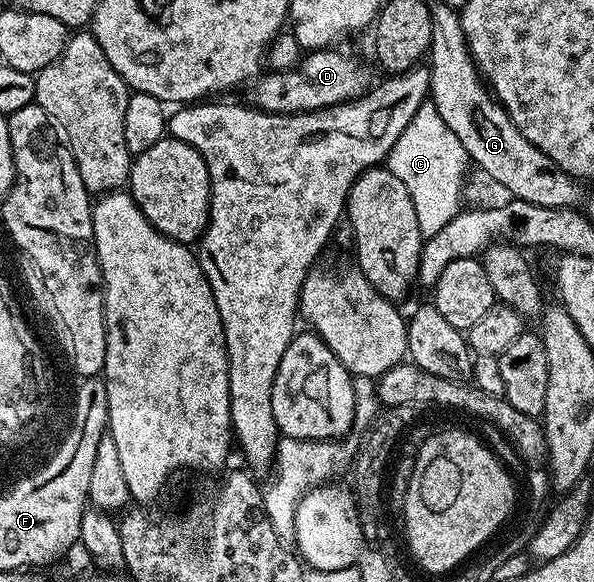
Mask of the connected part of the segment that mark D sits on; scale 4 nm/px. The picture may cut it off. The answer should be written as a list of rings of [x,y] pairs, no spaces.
[[[314,50],[290,71],[267,71],[253,81],[253,107],[277,116],[287,116],[297,112],[315,112],[321,108],[331,108],[334,104],[357,100],[371,87],[370,68],[364,61],[338,51],[342,50]]]

